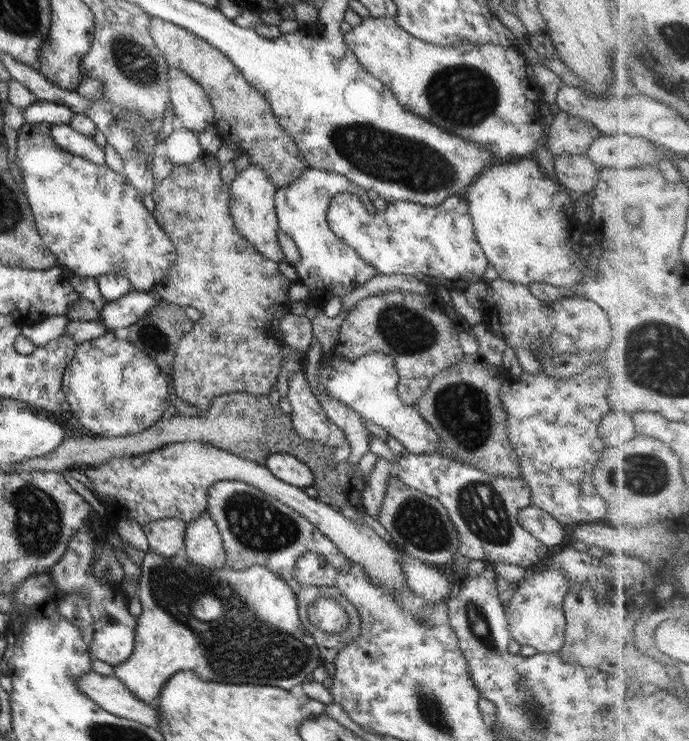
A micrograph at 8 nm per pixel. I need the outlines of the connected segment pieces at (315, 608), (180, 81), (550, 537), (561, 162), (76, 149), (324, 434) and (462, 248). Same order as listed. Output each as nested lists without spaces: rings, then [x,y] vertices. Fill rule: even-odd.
[[[319,599],[308,608],[309,622],[320,630],[338,633],[347,628],[346,612],[333,599]]]
[[[168,65],[168,88],[169,102],[181,127],[198,133],[214,122],[214,110],[208,95],[192,77]]]
[[[534,505],[526,506],[518,511],[517,519],[534,538],[538,538],[547,547],[564,544],[566,540],[566,528],[541,508]]]
[[[556,154],[553,168],[556,180],[571,193],[590,196],[599,182],[599,170],[585,155]]]
[[[67,124],[52,125],[50,135],[62,151],[84,157],[93,164],[105,165],[105,148],[100,148],[93,138],[80,134]]]
[[[305,370],[290,371],[287,380],[287,398],[292,407],[290,418],[296,433],[303,440],[328,445],[334,449],[346,440],[344,430],[340,430],[324,412],[314,391],[307,382]]]
[[[342,193],[332,197],[326,218],[335,236],[374,266],[376,275],[407,274],[449,290],[464,291],[469,284],[484,280],[489,263],[476,241],[468,210],[465,196],[452,195],[436,206],[406,201],[387,203],[384,212],[372,215],[355,194]]]

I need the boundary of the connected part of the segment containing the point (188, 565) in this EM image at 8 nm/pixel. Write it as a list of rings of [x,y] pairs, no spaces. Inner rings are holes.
[[[148,549],[140,566],[138,595],[143,612],[137,618],[135,648],[126,663],[114,666],[114,675],[146,704],[158,707],[164,684],[182,670],[192,670],[210,682],[240,684],[242,680],[242,684],[277,686],[289,691],[324,663],[314,637],[300,621],[294,592],[282,577],[264,567],[204,570],[192,564],[184,552],[164,558]]]

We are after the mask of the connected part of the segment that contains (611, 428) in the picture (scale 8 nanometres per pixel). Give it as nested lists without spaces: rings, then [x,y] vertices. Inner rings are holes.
[[[626,412],[624,414],[606,413],[598,424],[597,430],[606,446],[632,442],[639,435],[634,417],[631,413]]]

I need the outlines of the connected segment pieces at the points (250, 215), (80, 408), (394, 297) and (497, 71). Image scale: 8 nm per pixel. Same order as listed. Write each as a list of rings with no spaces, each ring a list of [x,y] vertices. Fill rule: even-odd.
[[[248,166],[237,174],[230,185],[232,200],[229,202],[230,215],[234,219],[234,225],[238,227],[240,234],[248,240],[257,252],[267,259],[280,263],[285,260],[285,255],[278,243],[278,219],[276,216],[275,198],[276,186],[268,177],[268,174],[260,166]]]
[[[114,333],[77,345],[74,358],[62,376],[62,392],[70,405],[72,416],[78,418],[76,422],[106,438],[133,435],[150,428],[171,405],[168,391],[168,376],[158,362],[128,339],[118,339]]]
[[[386,292],[359,300],[344,317],[334,354],[348,360],[371,352],[388,355],[398,371],[397,392],[407,405],[415,405],[428,391],[430,380],[464,358],[458,343],[464,322],[449,307],[431,295],[416,292]]]
[[[388,14],[382,18],[363,18],[358,26],[352,26],[352,30],[343,37],[360,64],[394,93],[407,112],[426,118],[445,132],[460,136],[463,140],[476,142],[501,159],[532,157],[538,140],[543,136],[541,105],[545,101],[531,64],[517,46],[503,47],[466,41],[453,45],[430,44],[406,32]]]

